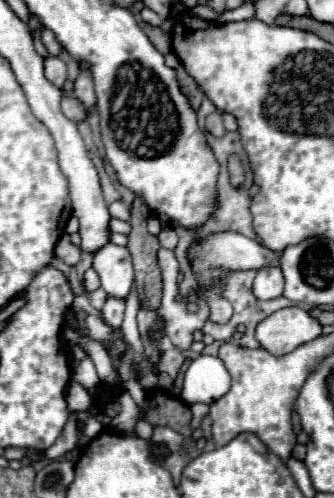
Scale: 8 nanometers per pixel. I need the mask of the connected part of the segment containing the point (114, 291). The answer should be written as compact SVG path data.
M108 243L108 247L102 247L94 255L92 267L100 275L102 289L112 299L128 299L132 283L134 283L134 271L130 253L126 247L118 247L114 243Z

